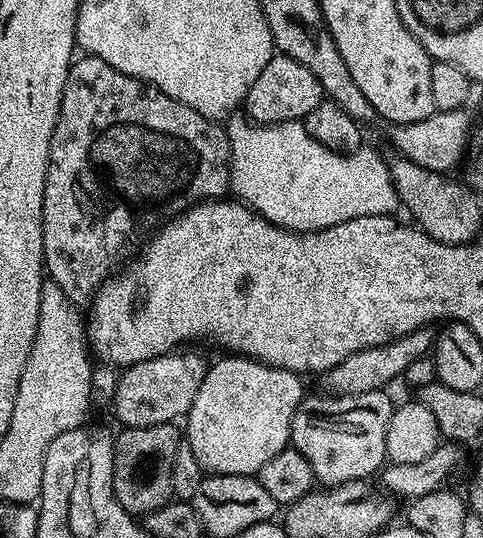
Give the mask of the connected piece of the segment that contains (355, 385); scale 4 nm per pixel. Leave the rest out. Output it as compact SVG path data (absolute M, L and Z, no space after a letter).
M427 326L418 328L415 332L409 332L400 337L380 346L372 346L368 350L360 350L344 362L332 366L321 377L322 384L327 393L336 396L351 396L352 394L364 394L365 392L383 391L394 379L405 377L408 366L416 362L416 358L427 355L433 349L436 332L433 327Z

